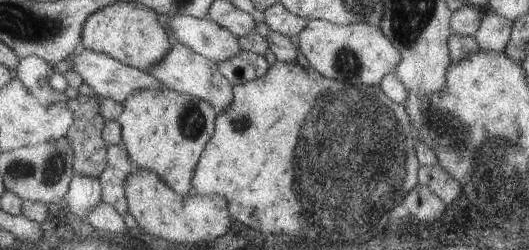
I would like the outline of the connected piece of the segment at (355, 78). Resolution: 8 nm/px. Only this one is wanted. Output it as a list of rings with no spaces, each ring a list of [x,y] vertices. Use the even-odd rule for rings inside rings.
[[[310,19],[298,35],[298,44],[316,72],[347,84],[378,87],[382,78],[393,72],[401,60],[400,52],[392,46],[383,30],[366,22],[337,25],[326,19]]]

